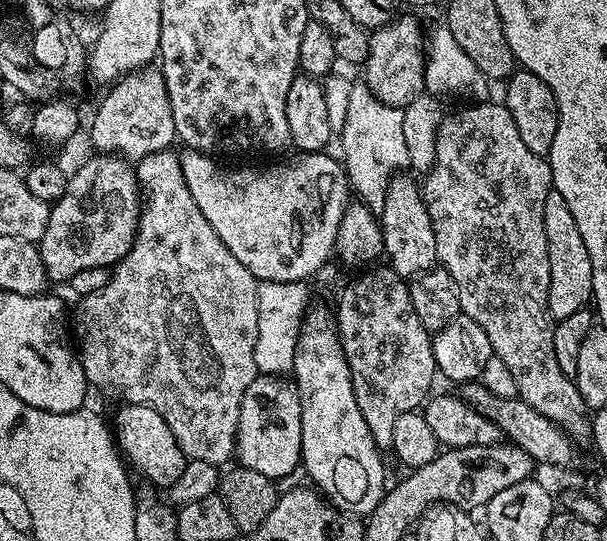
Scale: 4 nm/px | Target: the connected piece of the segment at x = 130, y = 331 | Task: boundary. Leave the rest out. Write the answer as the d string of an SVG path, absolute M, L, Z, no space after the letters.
M169 149L150 153L135 164L136 181L140 185L142 196L140 224L136 236L126 257L122 257L119 263L111 268L106 285L102 285L98 293L83 296L77 302L80 304L76 307L76 319L74 315L74 339L78 344L78 354L84 375L93 388L101 387L104 391L117 391L124 398L125 404L137 403L154 409L154 413L160 414L162 421L170 425L170 433L174 433L174 441L178 441L185 459L223 465L228 458L230 460L233 458L242 397L246 389L250 389L250 381L254 381L258 374L254 361L254 341L258 341L258 297L256 296L258 280L252 276L250 269L246 269L246 265L242 265L242 261L238 261L238 257L234 257L234 253L230 253L230 249L226 249L226 245L222 245L222 237L218 237L218 233L210 229L210 221L206 221L198 205L194 205L194 197L190 197L190 189L186 189L186 179L182 177L180 158L177 152L174 152L175 150Z

